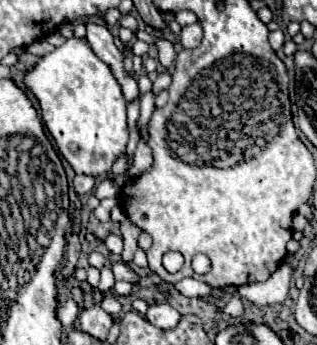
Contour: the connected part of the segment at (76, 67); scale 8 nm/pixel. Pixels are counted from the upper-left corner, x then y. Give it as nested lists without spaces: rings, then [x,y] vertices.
[[[67,39],[65,45],[55,47],[49,55],[45,55],[35,69],[25,73],[25,85],[35,93],[41,105],[41,115],[45,119],[47,129],[51,131],[53,139],[57,141],[59,151],[75,169],[75,173],[103,177],[111,171],[113,163],[125,153],[129,141],[129,127],[127,127],[127,109],[121,87],[113,77],[111,69],[89,49],[85,39]]]

